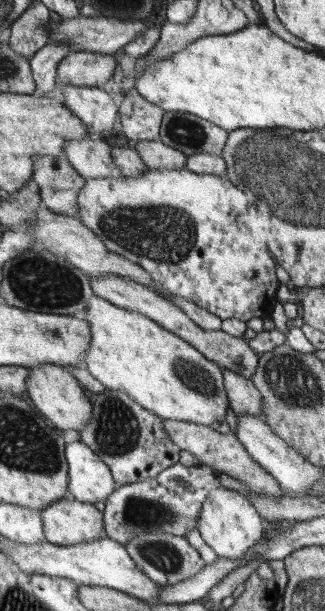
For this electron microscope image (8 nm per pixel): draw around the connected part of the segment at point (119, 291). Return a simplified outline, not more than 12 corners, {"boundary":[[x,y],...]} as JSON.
{"boundary":[[89,278],[95,298],[137,312],[219,370],[251,380],[243,338],[203,330],[169,300],[127,278]]}

